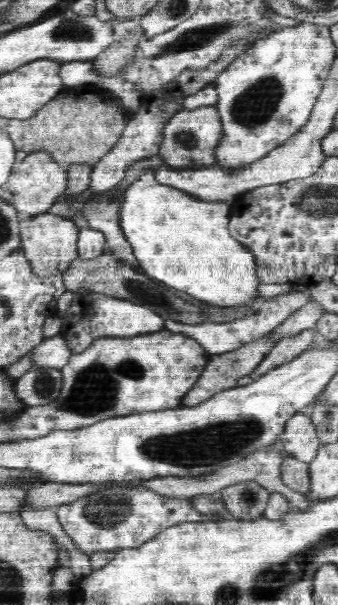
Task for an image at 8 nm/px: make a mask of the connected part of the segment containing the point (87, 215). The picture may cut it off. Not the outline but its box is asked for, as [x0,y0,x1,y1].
[64,179,139,267]

